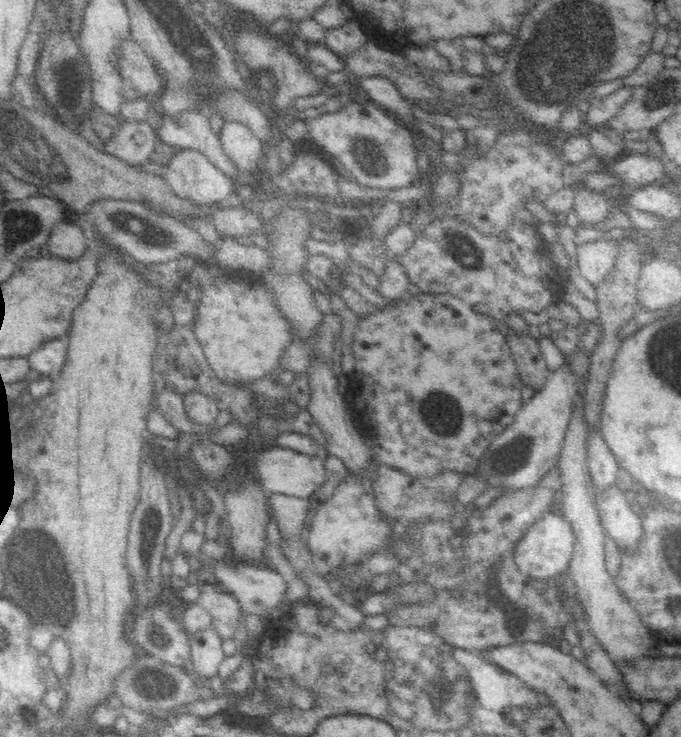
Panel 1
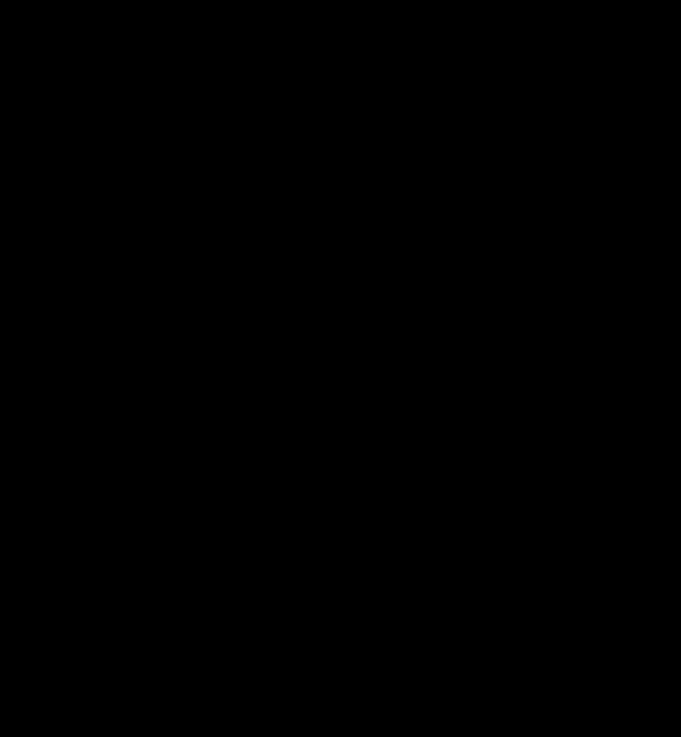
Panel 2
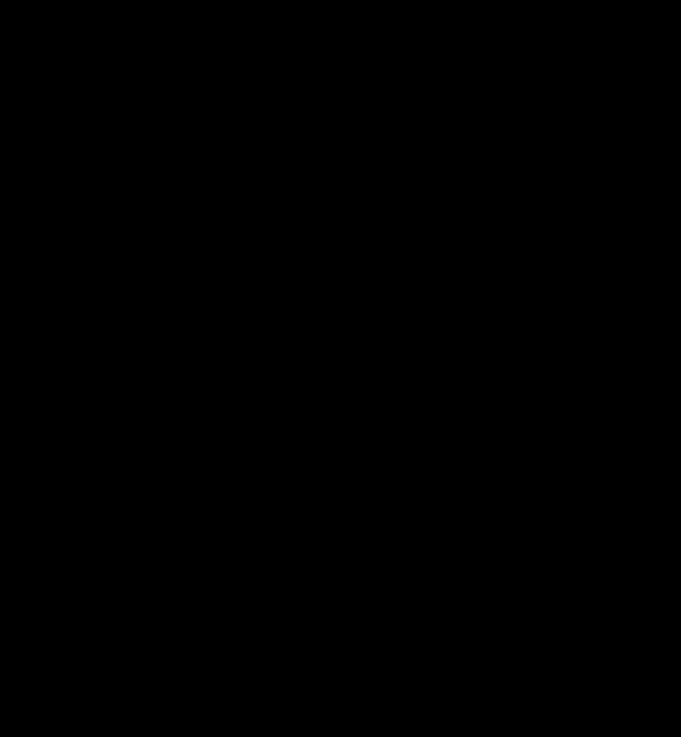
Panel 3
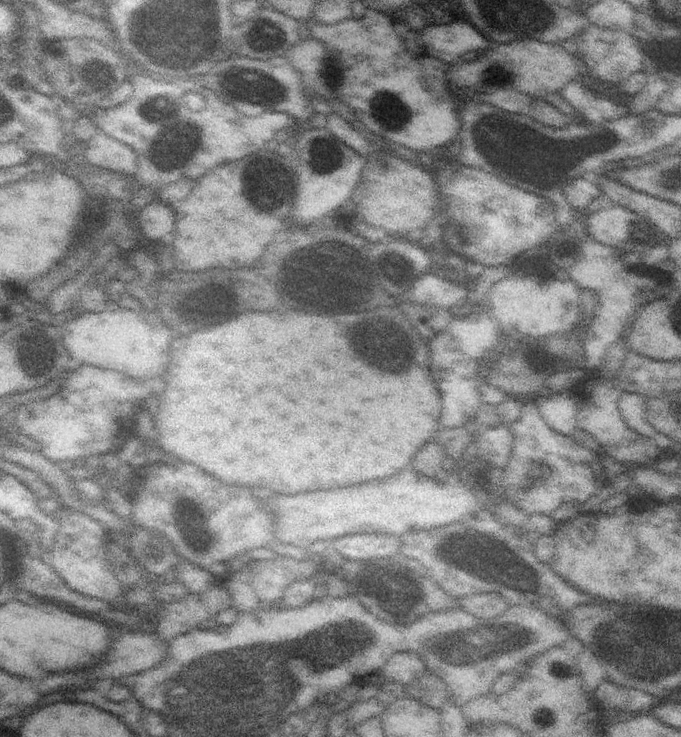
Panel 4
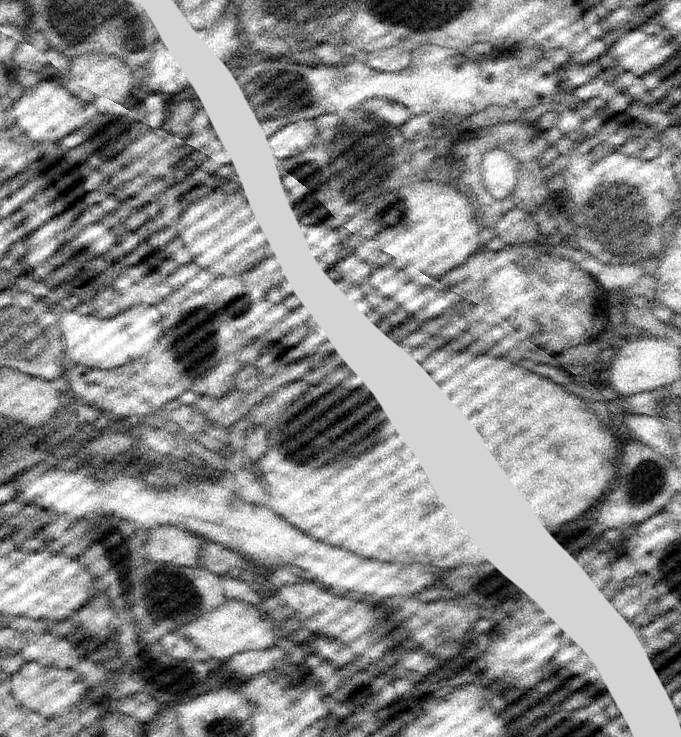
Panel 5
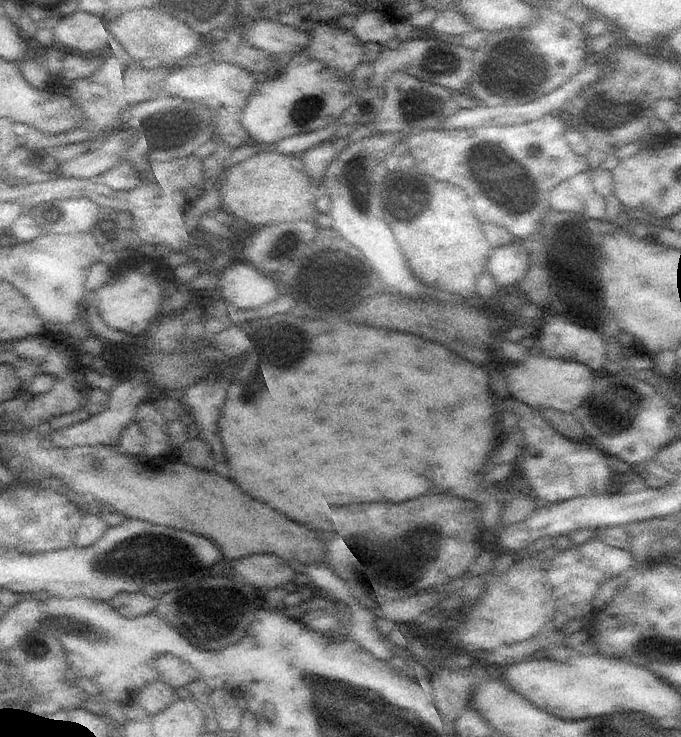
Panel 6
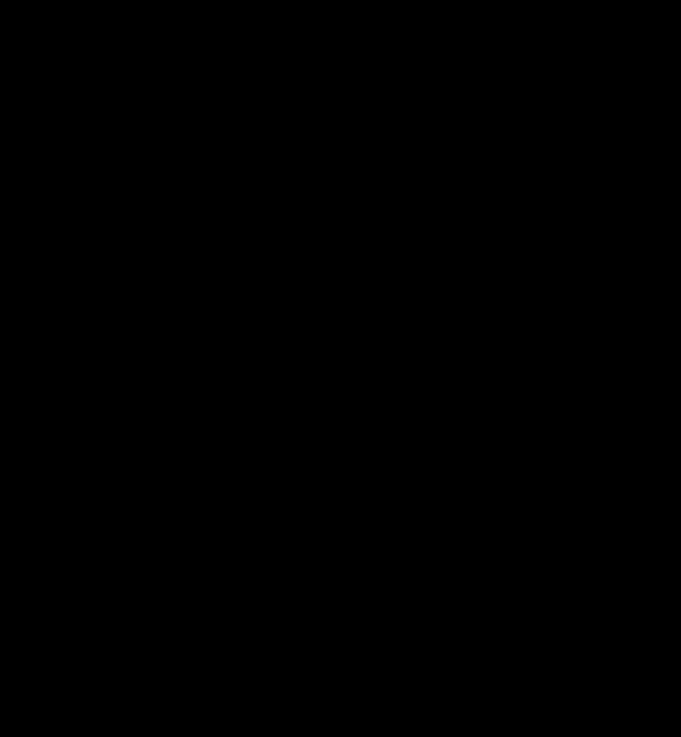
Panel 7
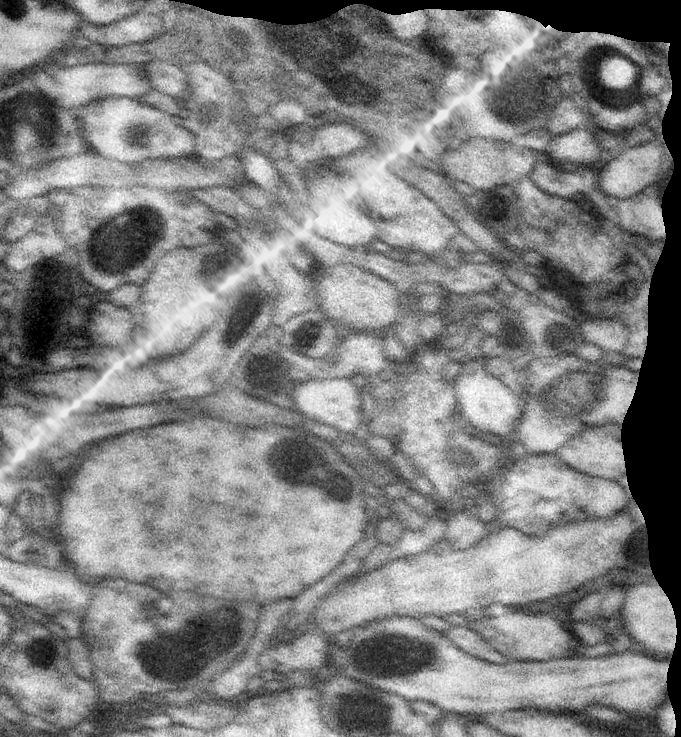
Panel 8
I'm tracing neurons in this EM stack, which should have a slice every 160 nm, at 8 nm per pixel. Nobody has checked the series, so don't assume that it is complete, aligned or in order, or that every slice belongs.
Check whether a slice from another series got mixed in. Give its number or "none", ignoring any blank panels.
1

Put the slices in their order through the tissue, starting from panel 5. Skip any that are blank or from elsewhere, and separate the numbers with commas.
5, 8, 6, 4

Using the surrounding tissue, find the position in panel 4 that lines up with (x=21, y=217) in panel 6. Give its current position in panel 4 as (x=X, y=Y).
(x=659, y=242)

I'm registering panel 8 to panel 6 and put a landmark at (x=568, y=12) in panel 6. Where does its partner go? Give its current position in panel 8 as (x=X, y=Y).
(x=92, y=63)

